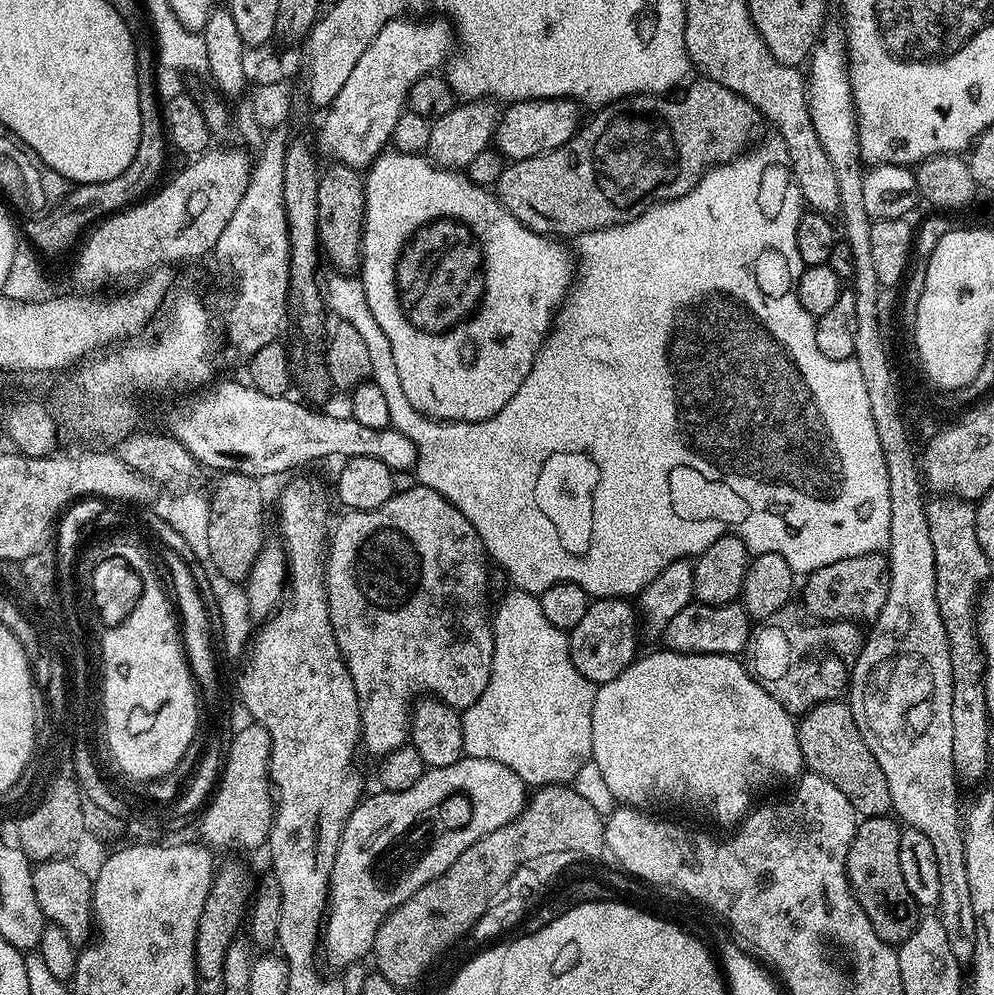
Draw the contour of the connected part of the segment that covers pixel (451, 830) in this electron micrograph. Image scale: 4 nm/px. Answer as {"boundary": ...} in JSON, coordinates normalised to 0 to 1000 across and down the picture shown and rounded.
{"boundary":[[[467,760],[460,768],[431,772],[412,794],[399,796],[379,795],[379,800],[363,803],[350,819],[344,842],[340,846],[340,858],[336,862],[336,874],[330,887],[330,912],[324,930],[324,957],[334,964],[338,973],[346,973],[357,965],[368,962],[374,956],[374,948],[380,939],[380,931],[408,903],[412,903],[425,890],[441,882],[481,842],[509,830],[523,818],[529,807],[529,789],[505,766],[489,762]]]}

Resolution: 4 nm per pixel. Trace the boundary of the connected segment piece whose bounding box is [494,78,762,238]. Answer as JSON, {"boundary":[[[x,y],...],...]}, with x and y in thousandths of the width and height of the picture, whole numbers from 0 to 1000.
{"boundary":[[[711,78],[700,79],[704,80],[698,81],[696,85],[694,85],[695,83],[691,85],[692,93],[685,101],[679,101],[679,95],[676,94],[649,94],[647,96],[632,96],[629,101],[620,101],[616,105],[609,105],[601,112],[604,114],[593,125],[591,122],[575,138],[575,141],[569,143],[564,149],[558,149],[555,153],[546,153],[537,159],[514,162],[505,171],[503,180],[497,186],[497,193],[503,205],[514,217],[521,219],[521,223],[525,223],[533,231],[544,235],[554,235],[559,239],[564,239],[563,237],[581,239],[587,233],[603,233],[606,229],[617,229],[620,225],[638,221],[659,201],[667,203],[681,201],[683,197],[689,197],[699,189],[713,169],[721,163],[731,163],[737,160],[749,148],[749,146],[747,147],[748,140],[760,131],[761,124],[766,124],[767,121],[761,109],[755,103],[751,103],[751,98],[738,94],[738,90],[730,90],[722,82]]]}

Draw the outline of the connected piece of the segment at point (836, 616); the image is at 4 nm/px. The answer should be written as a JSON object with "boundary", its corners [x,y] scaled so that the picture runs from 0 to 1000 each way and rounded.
{"boundary":[[[868,559],[859,561],[847,561],[846,563],[835,563],[818,570],[809,587],[809,611],[814,615],[814,620],[825,625],[836,625],[838,623],[856,624],[857,607],[869,603],[865,611],[874,617],[880,617],[887,613],[889,602],[893,596],[892,582],[881,583],[881,571]]]}

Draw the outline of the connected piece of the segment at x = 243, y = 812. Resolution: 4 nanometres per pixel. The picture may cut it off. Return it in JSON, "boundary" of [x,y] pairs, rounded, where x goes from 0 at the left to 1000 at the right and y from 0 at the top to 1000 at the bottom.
{"boundary":[[[249,726],[233,745],[228,745],[215,799],[201,824],[200,843],[206,849],[214,853],[258,852],[269,845],[276,819],[276,793],[270,783],[273,757],[272,738],[257,726]]]}

